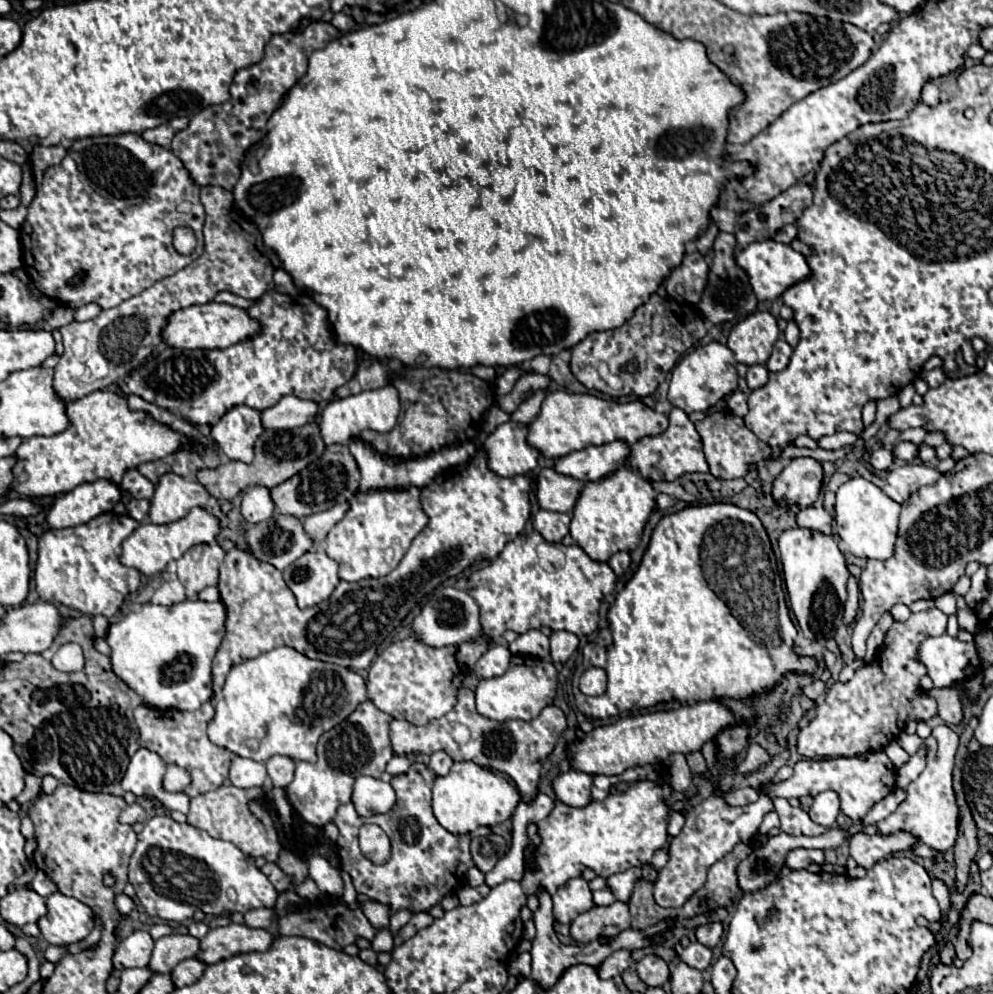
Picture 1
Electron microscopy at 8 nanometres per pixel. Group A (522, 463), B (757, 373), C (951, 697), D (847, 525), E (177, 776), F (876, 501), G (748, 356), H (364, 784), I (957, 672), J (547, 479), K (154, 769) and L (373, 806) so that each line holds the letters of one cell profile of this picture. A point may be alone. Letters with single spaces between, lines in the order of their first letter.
A
B
C
D F
E
G
H L
I
J
K

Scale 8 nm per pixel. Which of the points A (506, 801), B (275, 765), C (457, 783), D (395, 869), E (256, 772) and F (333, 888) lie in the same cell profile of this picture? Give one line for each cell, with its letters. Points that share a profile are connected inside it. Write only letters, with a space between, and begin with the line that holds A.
A C
B
D
E
F

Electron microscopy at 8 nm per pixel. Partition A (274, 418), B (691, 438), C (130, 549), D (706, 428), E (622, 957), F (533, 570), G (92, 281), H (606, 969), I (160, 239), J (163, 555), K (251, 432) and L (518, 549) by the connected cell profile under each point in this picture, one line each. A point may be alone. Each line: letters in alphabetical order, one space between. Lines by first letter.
A
B
C J
D
E H
F L
G I
K

